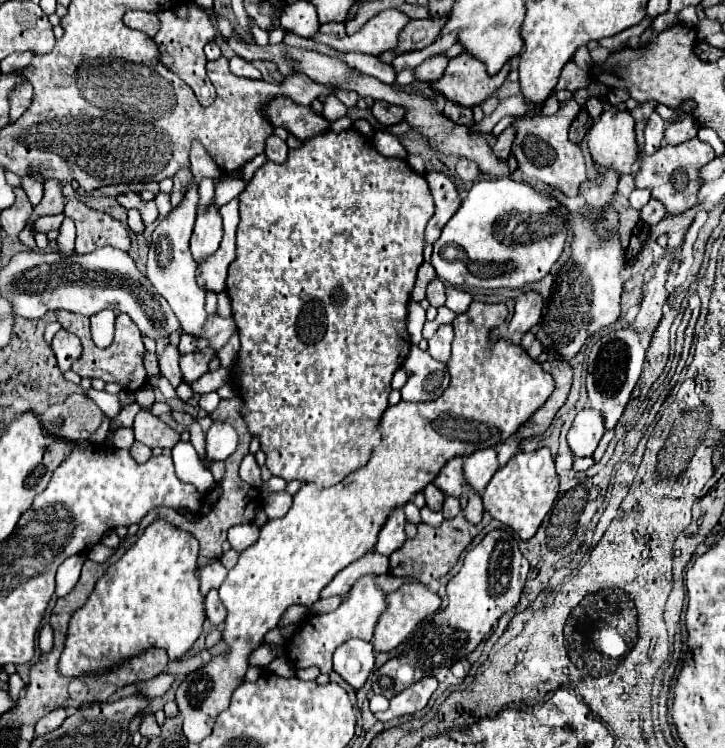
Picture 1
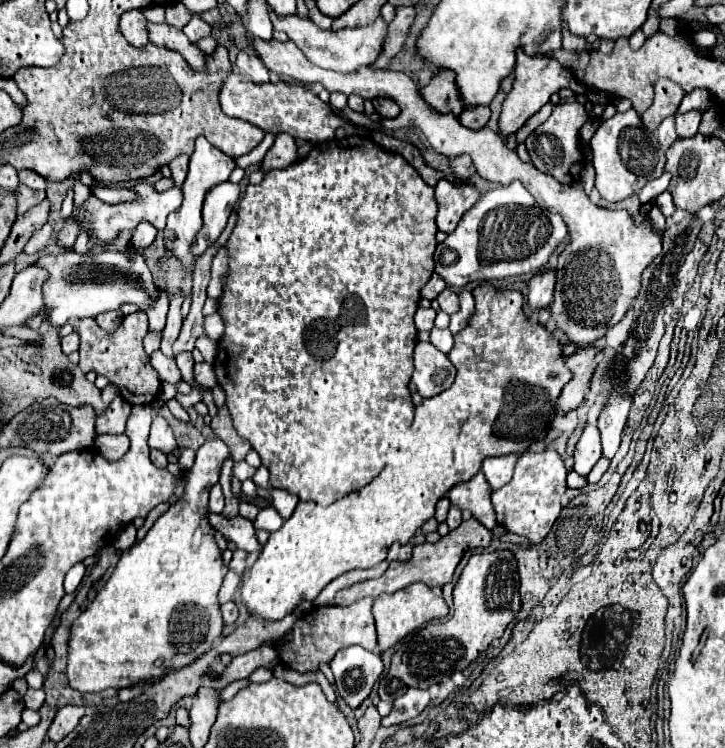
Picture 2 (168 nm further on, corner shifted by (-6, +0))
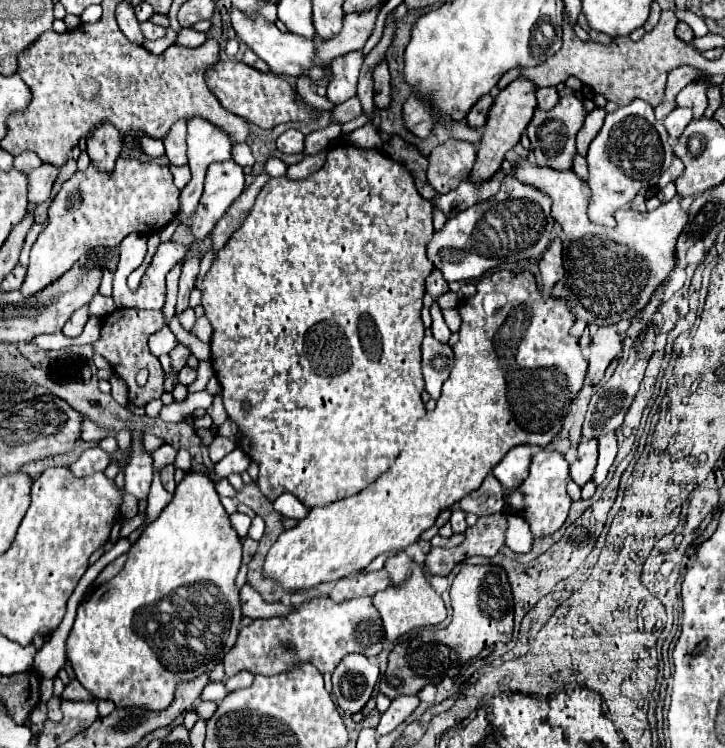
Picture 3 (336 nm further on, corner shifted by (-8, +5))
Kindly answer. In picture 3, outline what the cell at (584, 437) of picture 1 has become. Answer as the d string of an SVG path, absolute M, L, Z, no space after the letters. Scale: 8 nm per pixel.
M581 440L579 458L571 464L571 480L579 488L583 488L591 480L595 464L597 464L597 440Z

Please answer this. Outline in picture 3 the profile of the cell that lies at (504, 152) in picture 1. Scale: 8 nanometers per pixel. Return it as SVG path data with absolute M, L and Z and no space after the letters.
M537 88L537 106L541 110L549 110L557 104L559 96L557 96L557 88Z

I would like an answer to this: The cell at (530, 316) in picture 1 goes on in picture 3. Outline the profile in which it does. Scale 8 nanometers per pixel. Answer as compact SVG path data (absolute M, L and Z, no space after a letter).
M555 238L549 248L545 250L543 258L539 260L539 268L541 268L541 284L543 290L549 292L557 280L563 278L565 270L563 270L563 246L561 246L561 238Z

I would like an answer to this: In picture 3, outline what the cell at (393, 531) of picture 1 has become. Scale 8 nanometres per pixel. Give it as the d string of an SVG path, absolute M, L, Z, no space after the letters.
M397 552L385 562L385 570L391 576L391 584L373 596L373 606L379 610L385 636L389 642L395 642L401 634L413 630L413 628L425 628L425 626L437 626L447 618L447 610L443 604L443 598L431 588L429 580L423 574L423 568L407 558L405 552Z

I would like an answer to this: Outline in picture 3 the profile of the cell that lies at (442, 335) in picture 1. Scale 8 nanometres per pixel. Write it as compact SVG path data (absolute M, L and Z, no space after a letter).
M437 304L431 306L431 318L433 318L433 324L431 324L433 338L439 340L439 342L449 342L451 330L447 328L447 324L445 324L445 320L443 320L443 314L441 314L441 308L439 308Z

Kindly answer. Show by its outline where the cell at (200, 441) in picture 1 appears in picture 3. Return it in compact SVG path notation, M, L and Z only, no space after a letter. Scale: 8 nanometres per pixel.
M163 326L157 334L153 334L153 336L149 338L149 348L151 348L151 352L153 352L155 356L161 356L161 354L171 352L173 346L177 346L177 344L179 344L179 342L177 342L175 334L173 334L167 326Z

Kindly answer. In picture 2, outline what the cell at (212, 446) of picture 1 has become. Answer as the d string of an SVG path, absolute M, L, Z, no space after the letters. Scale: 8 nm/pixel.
M219 437L199 447L195 465L187 471L183 499L153 523L143 541L121 555L105 587L77 617L71 627L67 661L67 679L73 689L97 693L133 683L154 684L169 669L193 663L221 635L217 591L229 569L223 565L205 517L209 489L219 483L221 467L229 457L229 447Z

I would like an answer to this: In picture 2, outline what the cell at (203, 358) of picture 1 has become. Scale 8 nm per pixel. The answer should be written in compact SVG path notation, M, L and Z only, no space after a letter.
M195 363L195 381L203 387L215 387L217 385L217 377L213 373L213 367L209 363Z

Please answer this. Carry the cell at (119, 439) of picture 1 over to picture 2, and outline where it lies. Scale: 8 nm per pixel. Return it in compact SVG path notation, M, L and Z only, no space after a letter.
M123 433L123 435L97 435L95 437L95 447L99 449L99 453L109 459L109 461L115 461L115 459L121 459L127 449L129 449L129 437Z

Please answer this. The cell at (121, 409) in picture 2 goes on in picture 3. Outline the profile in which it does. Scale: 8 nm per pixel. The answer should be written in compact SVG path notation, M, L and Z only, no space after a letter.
M83 420L83 428L81 428L81 438L79 440L83 440L83 442L93 442L93 440L99 440L101 436L105 436L107 432L105 430L101 430L101 428L97 428L97 424L91 424L91 420Z

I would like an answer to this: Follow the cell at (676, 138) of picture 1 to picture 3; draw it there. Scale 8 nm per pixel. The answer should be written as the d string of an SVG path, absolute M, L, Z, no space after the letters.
M697 80L687 84L679 96L677 96L677 106L687 106L695 112L695 118L701 118L705 108L707 108L707 96L705 96L705 82Z

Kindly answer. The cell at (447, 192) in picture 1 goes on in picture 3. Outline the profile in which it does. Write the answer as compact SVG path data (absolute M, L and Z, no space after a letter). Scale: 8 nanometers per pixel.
M493 178L491 182L481 184L479 188L473 186L473 184L469 184L469 182L463 182L463 184L461 184L459 188L455 188L453 192L437 196L435 206L437 206L439 210L443 210L447 218L453 218L453 216L459 214L461 210L465 210L465 208L469 208L469 206L473 206L473 204L477 204L477 202L481 202L481 200L489 200L491 196L495 196L495 192L499 192L499 184L501 184L501 182L499 182L497 178Z

